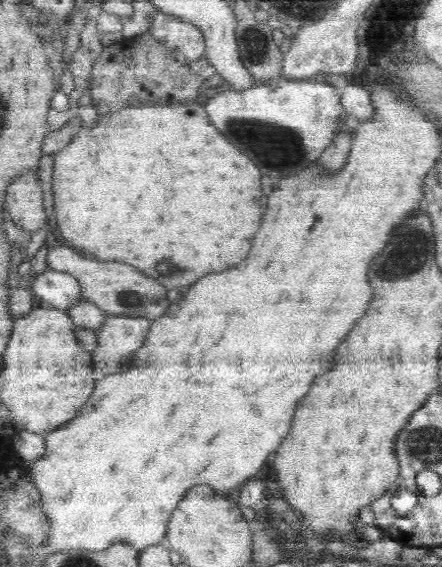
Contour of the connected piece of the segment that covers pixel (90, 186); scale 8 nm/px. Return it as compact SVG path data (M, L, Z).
M183 103L183 104L142 104L140 106L136 106L134 108L128 108L128 111L124 113L120 112L118 115L120 119L128 119L130 117L130 123L132 125L104 125L101 121L98 121L98 124L93 128L83 127L75 136L64 145L62 149L60 149L54 156L55 160L53 162L54 165L54 174L52 180L52 191L53 191L53 200L54 200L54 215L56 215L57 227L62 231L62 235L64 235L64 239L72 245L72 247L76 247L76 249L80 249L82 254L88 256L94 256L102 261L124 261L124 263L130 263L132 267L136 267L140 273L144 273L146 277L150 277L150 279L156 279L161 286L164 285L190 285L192 281L196 281L198 277L202 277L204 273L212 273L212 271L220 271L220 269L228 269L230 265L236 265L236 263L240 263L246 255L248 255L248 251L250 251L250 237L252 237L252 233L256 233L256 229L260 227L260 221L262 221L262 173L260 173L260 169L252 163L252 159L248 159L238 147L234 147L226 137L222 137L218 131L216 131L216 127L208 121L208 117L204 115L204 108L200 104L197 103Z

